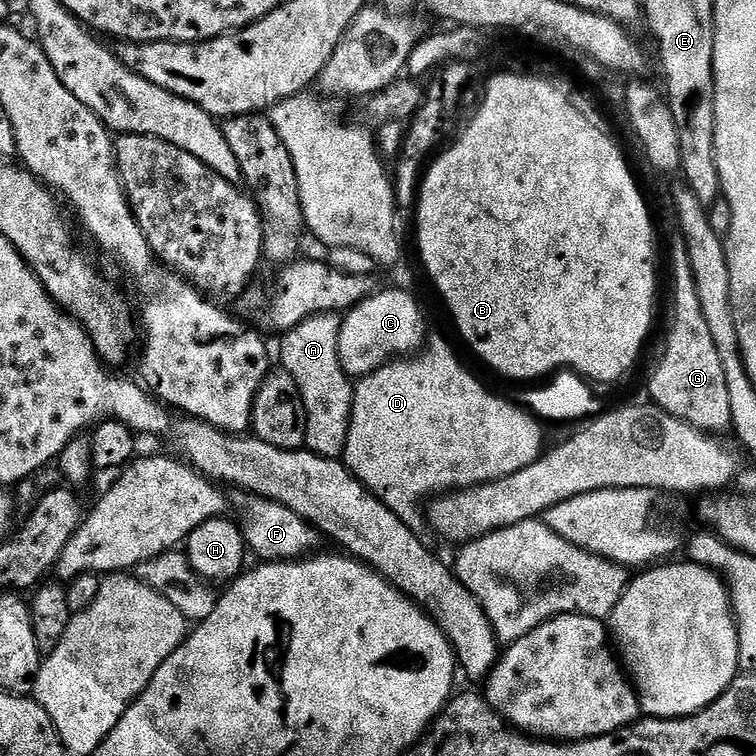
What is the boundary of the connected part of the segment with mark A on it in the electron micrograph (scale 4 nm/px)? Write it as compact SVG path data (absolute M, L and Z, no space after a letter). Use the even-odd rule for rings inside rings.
M337 313L315 314L297 327L283 335L280 350L281 367L294 374L294 382L298 382L298 390L302 394L302 402L306 410L306 442L304 448L318 454L322 458L339 460L346 450L346 438L350 434L352 422L353 381L344 372L341 359L338 358L338 335L341 334L342 318Z

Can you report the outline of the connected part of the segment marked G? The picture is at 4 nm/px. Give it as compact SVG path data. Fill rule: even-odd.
M676 242L672 248L672 325L668 328L668 341L664 344L664 357L660 360L660 365L652 372L652 381L648 384L648 392L651 403L660 408L663 412L669 412L674 418L684 420L688 424L693 424L700 432L709 434L724 434L724 432L732 428L732 418L730 414L730 393L726 390L726 374L722 374L722 361L718 358L718 346L714 346L714 337L710 335L710 330L706 326L706 317L702 314L702 302L698 302L698 286L694 286L694 274L690 266L690 258L688 251L683 242Z

